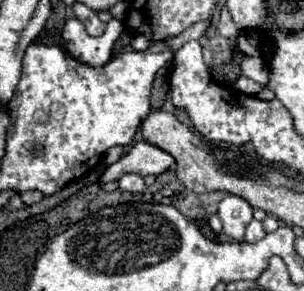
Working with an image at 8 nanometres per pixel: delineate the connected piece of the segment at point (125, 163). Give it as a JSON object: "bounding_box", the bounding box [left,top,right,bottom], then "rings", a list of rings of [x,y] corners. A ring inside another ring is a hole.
{"bounding_box":[98,140,174,184],"rings":[[[142,140],[134,144],[130,152],[124,154],[118,162],[108,166],[104,174],[98,178],[98,184],[120,180],[120,176],[130,174],[130,172],[140,174],[140,176],[148,176],[148,174],[158,176],[166,172],[170,166],[174,166],[174,158],[168,152],[162,152],[160,148]]]}

